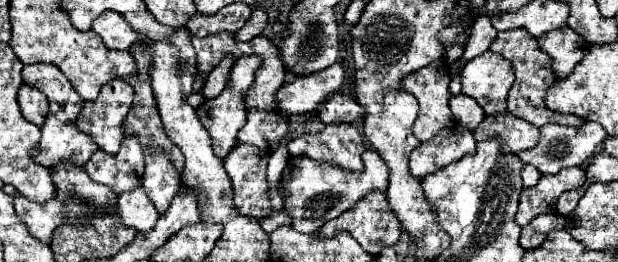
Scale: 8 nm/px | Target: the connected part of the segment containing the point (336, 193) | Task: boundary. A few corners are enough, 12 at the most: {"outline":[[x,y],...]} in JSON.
{"outline":[[366,150],[350,174],[290,158],[284,206],[298,232],[318,232],[358,198],[386,190],[388,170]]}

